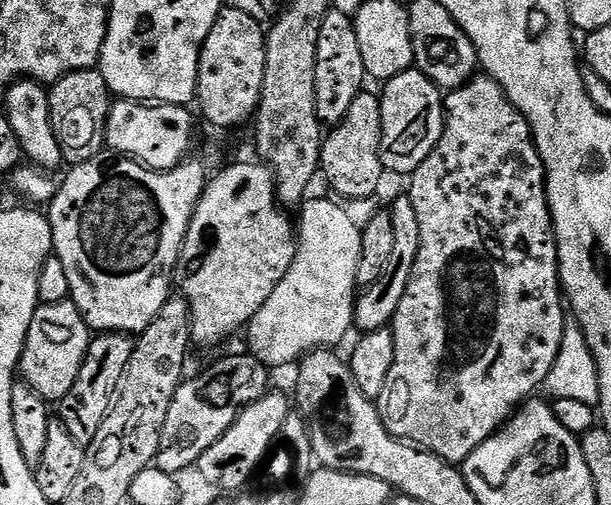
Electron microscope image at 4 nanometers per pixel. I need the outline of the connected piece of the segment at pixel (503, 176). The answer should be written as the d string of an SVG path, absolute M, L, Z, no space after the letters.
M476 74L467 83L446 93L441 138L429 158L411 173L409 183L413 210L417 210L421 242L411 277L405 286L405 294L401 298L401 306L397 306L395 319L389 325L395 339L395 357L389 378L385 378L385 386L377 397L377 407L391 436L406 440L459 466L469 458L469 454L473 454L473 450L477 450L477 446L481 446L481 442L499 431L524 401L534 397L538 393L535 391L538 388L540 391L546 385L549 370L553 370L553 362L557 362L557 354L561 350L561 338L569 326L565 293L559 283L559 247L555 244L555 227L547 201L547 174L543 171L543 159L539 156L527 119L520 114L517 106L513 106L513 102L507 100L505 90L492 76Z

